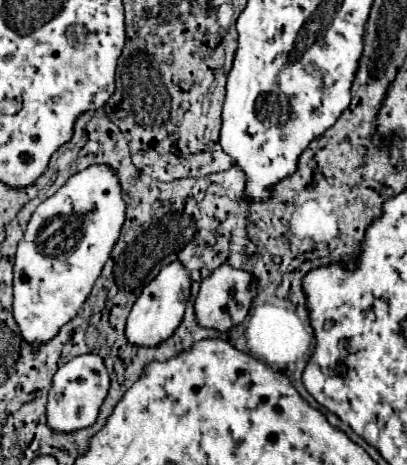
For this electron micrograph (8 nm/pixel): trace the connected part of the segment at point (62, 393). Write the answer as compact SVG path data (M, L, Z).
M84 354L66 362L54 374L52 388L48 392L48 406L46 406L48 426L54 432L62 432L62 434L72 434L86 426L92 426L108 394L108 386L110 386L110 374L100 356Z

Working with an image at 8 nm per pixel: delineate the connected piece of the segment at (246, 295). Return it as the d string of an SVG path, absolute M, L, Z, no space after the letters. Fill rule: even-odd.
M222 264L212 272L206 280L200 284L200 292L194 300L194 312L196 322L204 328L214 328L218 332L228 332L232 326L240 324L250 310L250 302L256 296L256 288L252 284L252 276L244 270L228 268L228 264Z

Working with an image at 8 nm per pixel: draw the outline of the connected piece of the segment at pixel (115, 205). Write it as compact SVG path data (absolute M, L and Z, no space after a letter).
M90 166L70 176L70 180L52 198L44 200L34 210L14 256L14 320L22 332L22 338L30 344L32 350L38 350L56 338L60 328L78 314L106 260L110 258L122 224L124 200L120 194L120 184L112 170L104 166Z

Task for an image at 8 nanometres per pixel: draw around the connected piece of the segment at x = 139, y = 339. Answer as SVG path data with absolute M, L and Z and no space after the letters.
M180 262L164 266L160 274L142 290L140 298L132 306L132 312L126 322L128 342L140 348L156 348L162 342L166 342L182 322L188 296L190 296L190 276L188 272L184 272L184 266Z

